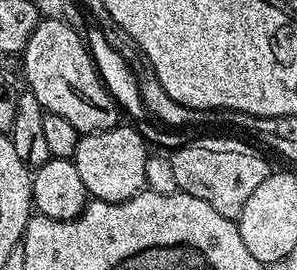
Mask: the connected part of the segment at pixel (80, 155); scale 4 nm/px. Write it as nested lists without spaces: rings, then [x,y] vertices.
[[[118,125],[106,131],[82,134],[77,140],[75,162],[79,177],[83,177],[83,185],[87,185],[93,199],[122,203],[146,190],[145,174],[150,154],[144,137],[135,128]]]

